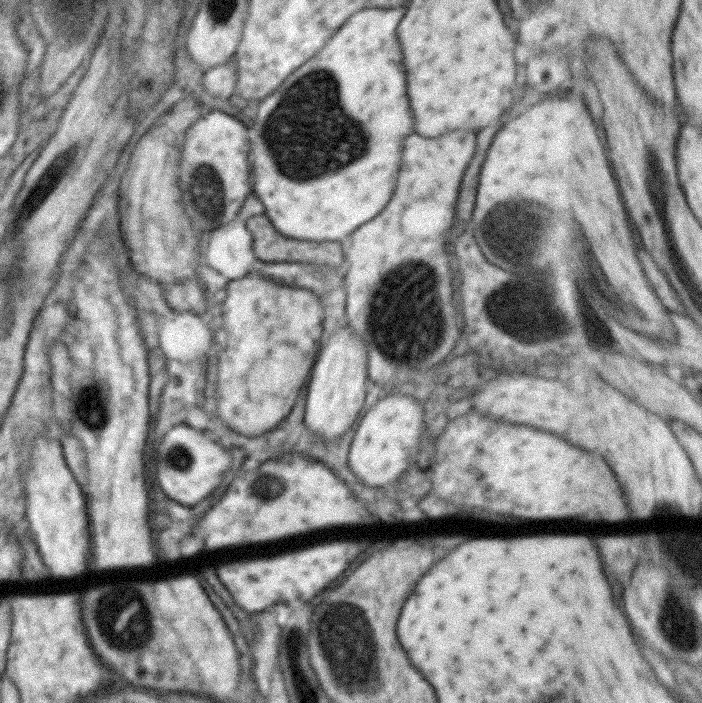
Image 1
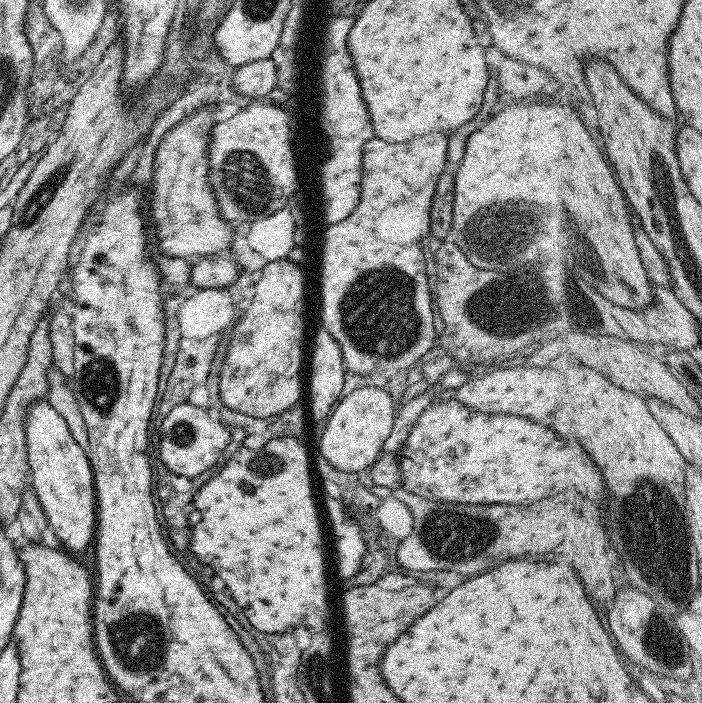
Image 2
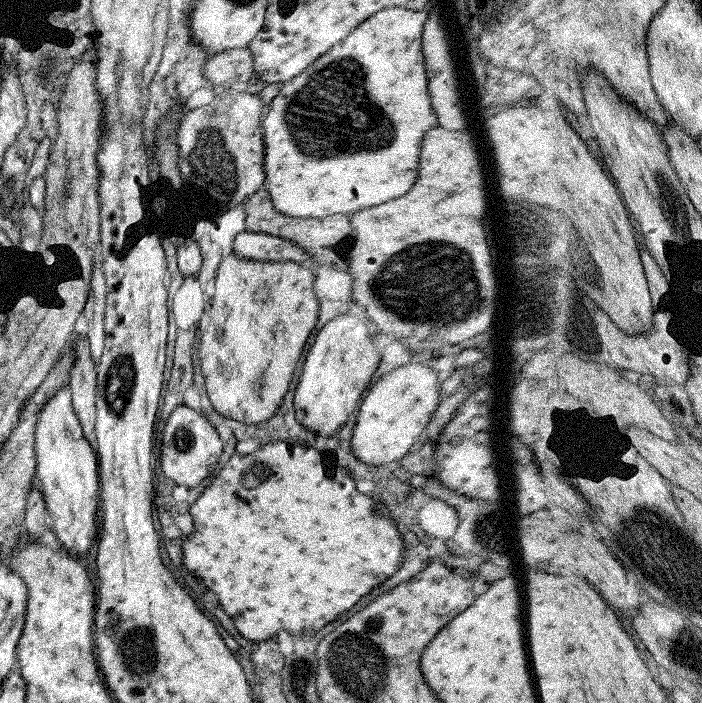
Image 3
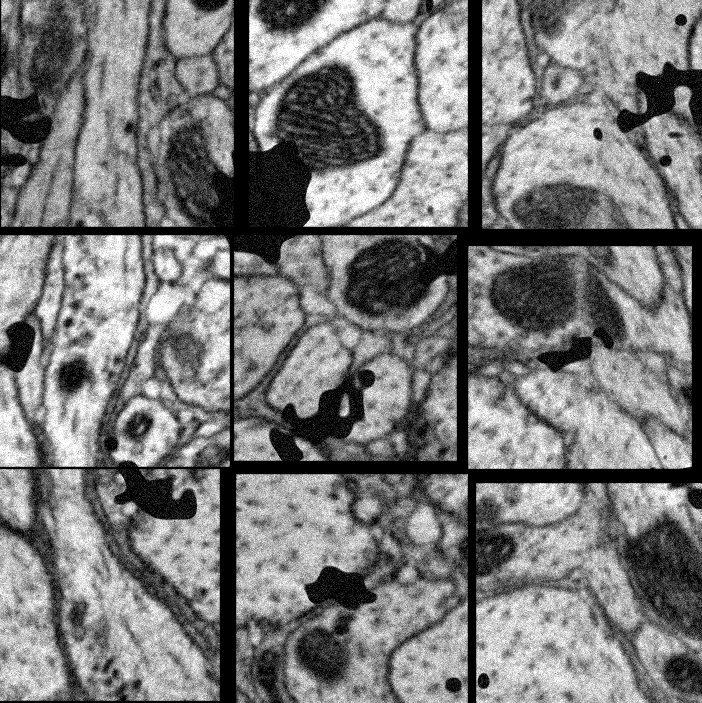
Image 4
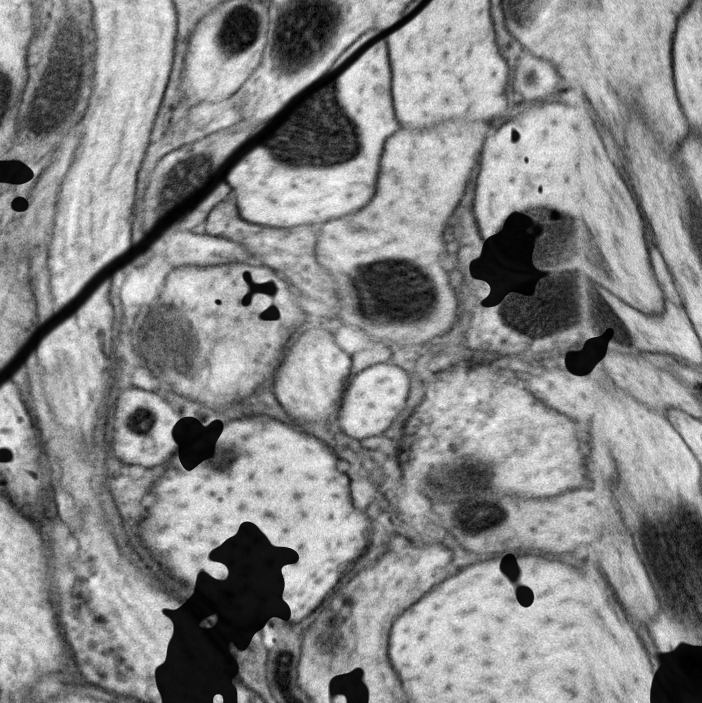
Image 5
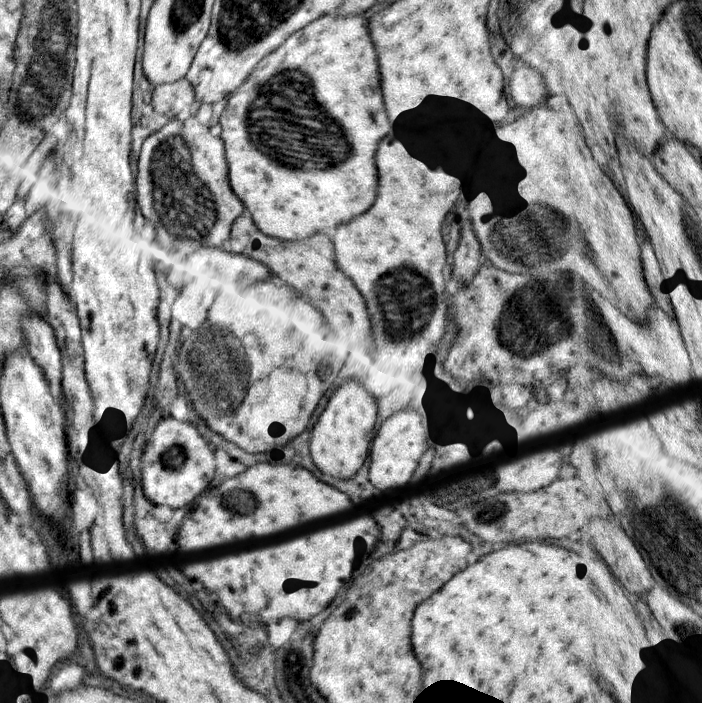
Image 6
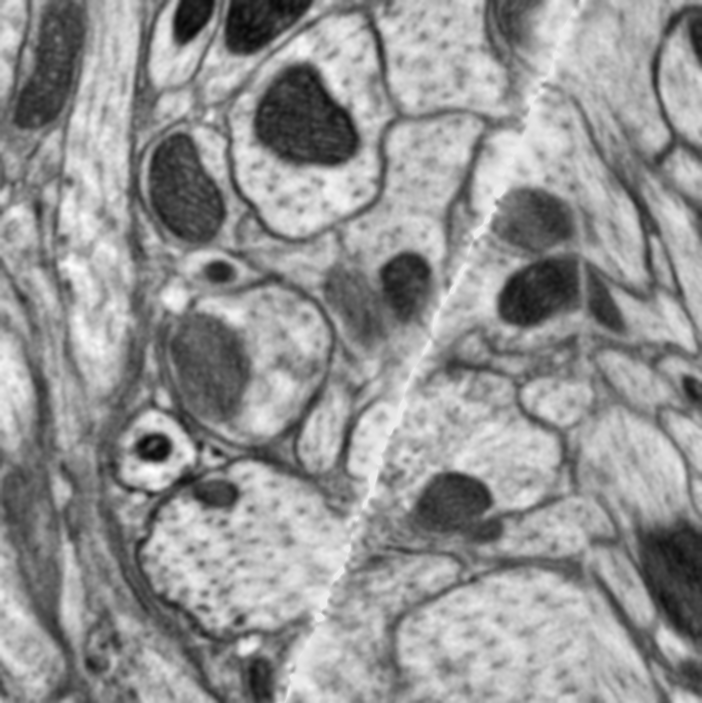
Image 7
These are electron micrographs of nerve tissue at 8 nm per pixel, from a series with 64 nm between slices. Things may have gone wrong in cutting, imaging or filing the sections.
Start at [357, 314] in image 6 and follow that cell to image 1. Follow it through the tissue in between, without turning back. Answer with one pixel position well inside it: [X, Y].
[270, 246]

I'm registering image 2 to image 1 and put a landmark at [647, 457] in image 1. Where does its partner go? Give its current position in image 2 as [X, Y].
[623, 433]

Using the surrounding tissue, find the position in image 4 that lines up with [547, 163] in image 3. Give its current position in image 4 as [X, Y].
[592, 151]

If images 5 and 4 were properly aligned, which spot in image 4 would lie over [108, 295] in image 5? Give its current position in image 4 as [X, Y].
[136, 302]

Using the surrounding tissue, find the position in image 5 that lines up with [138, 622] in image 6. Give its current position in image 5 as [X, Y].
[123, 628]

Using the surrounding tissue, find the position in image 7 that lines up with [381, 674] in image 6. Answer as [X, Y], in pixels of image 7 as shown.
[359, 679]

